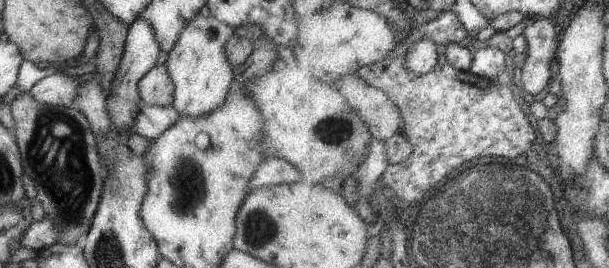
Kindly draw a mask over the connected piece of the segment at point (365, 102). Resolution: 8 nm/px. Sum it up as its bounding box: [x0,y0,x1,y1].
[336,74,403,141]

